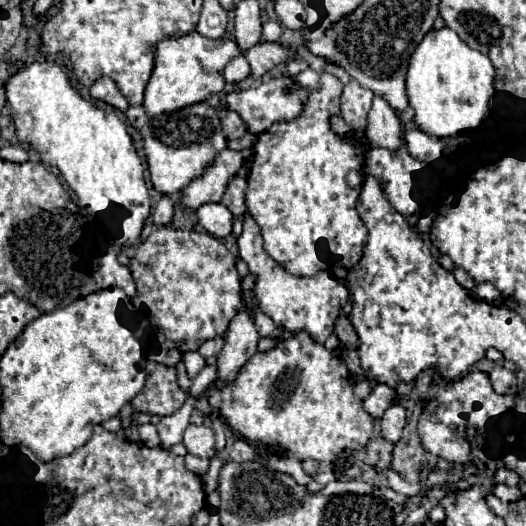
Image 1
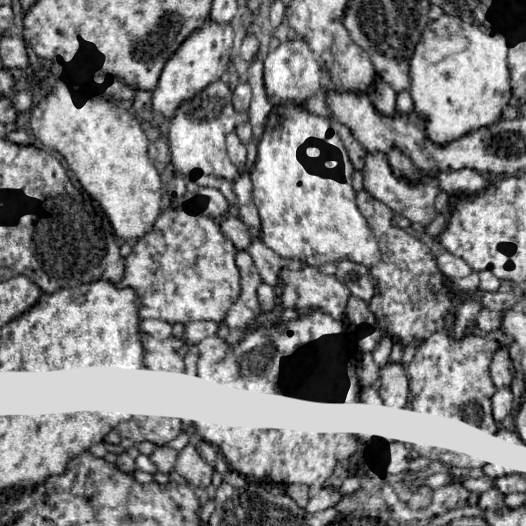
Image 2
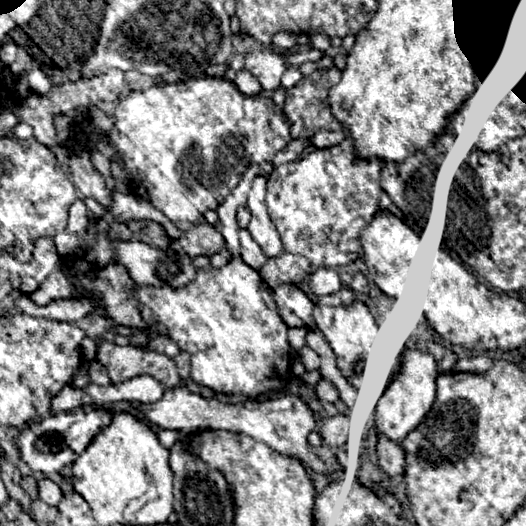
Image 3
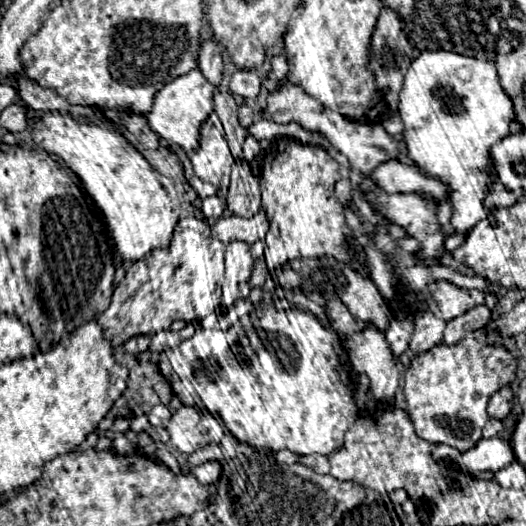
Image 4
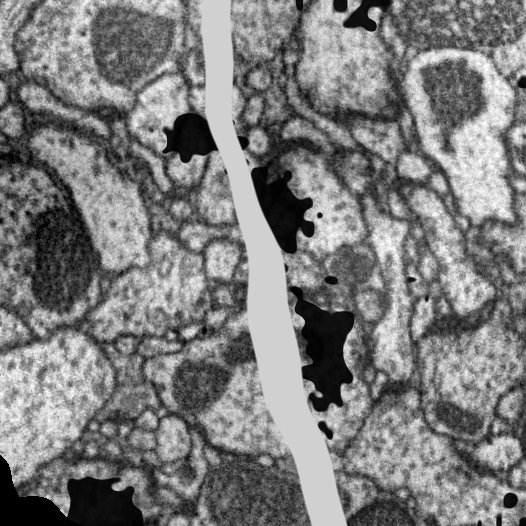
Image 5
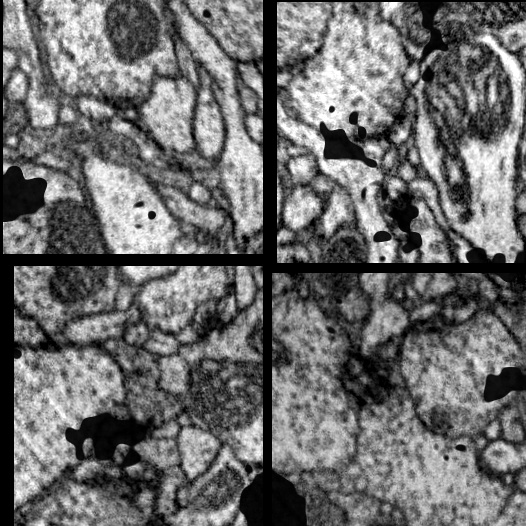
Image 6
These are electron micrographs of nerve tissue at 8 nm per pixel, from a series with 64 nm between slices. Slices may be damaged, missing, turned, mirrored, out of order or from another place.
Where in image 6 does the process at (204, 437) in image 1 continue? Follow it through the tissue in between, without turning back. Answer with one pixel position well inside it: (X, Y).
(197, 449)

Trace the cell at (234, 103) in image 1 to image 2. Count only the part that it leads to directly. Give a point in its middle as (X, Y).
(292, 71)

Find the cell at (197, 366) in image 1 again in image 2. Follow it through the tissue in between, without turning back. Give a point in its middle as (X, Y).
(191, 361)

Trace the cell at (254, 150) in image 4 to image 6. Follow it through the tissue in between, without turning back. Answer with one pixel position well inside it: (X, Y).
(256, 125)

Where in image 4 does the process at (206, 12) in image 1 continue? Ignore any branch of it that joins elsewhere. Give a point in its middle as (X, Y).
(211, 59)

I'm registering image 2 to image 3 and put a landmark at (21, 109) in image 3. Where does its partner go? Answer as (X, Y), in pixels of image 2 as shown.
(424, 485)

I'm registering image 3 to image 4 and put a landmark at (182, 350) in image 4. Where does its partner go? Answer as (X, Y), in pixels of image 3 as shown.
(283, 140)

